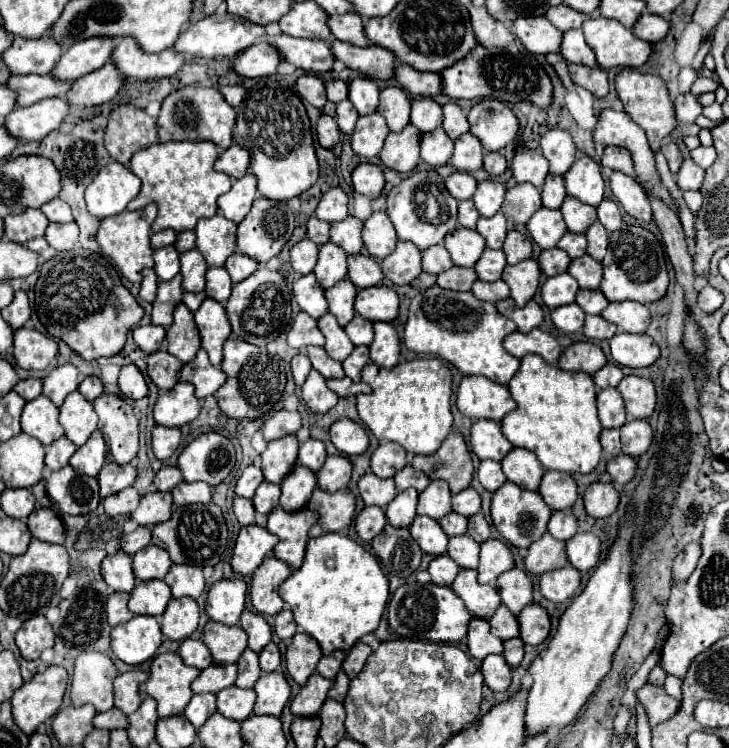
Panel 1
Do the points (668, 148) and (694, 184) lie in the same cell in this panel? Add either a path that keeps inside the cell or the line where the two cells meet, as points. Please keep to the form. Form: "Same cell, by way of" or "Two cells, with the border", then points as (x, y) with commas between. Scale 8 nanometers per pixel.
Two cells, with the border (675, 176), (679, 173), (679, 170), (681, 169), (681, 166), (684, 162), (683, 153), (681, 152), (681, 149), (679, 148), (677, 141)

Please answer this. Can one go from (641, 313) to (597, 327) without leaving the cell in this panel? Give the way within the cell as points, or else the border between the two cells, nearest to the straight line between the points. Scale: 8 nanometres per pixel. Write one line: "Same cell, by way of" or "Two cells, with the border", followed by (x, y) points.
Two cells, with the border (601, 315), (607, 322), (610, 322), (611, 324), (615, 324), (615, 326), (618, 326), (618, 329), (621, 332)

